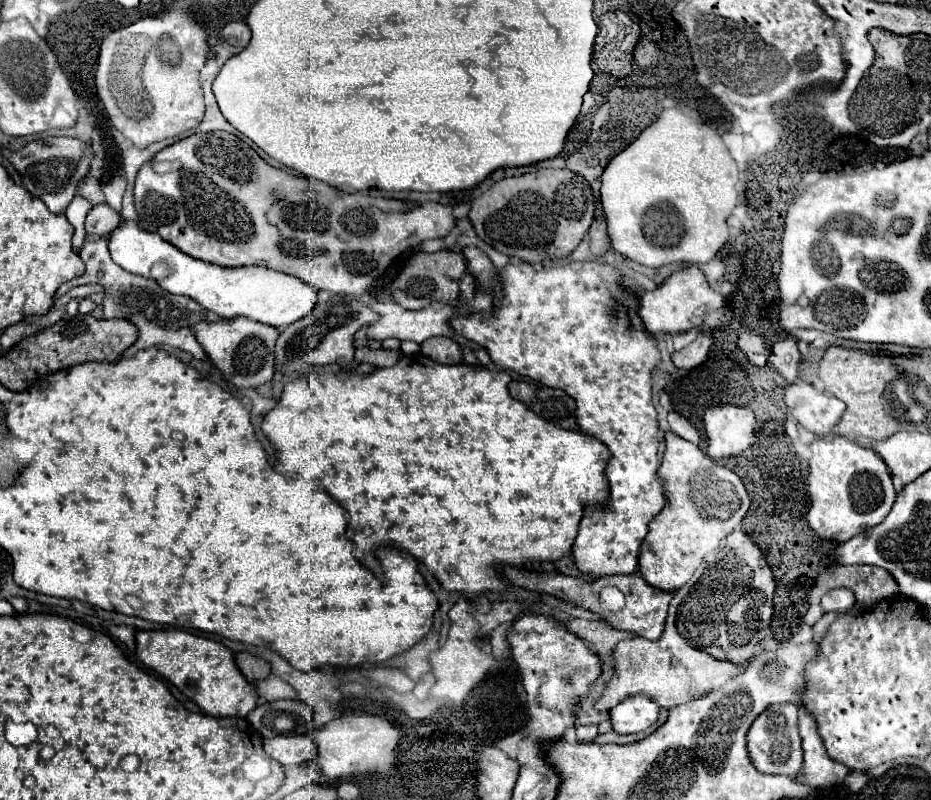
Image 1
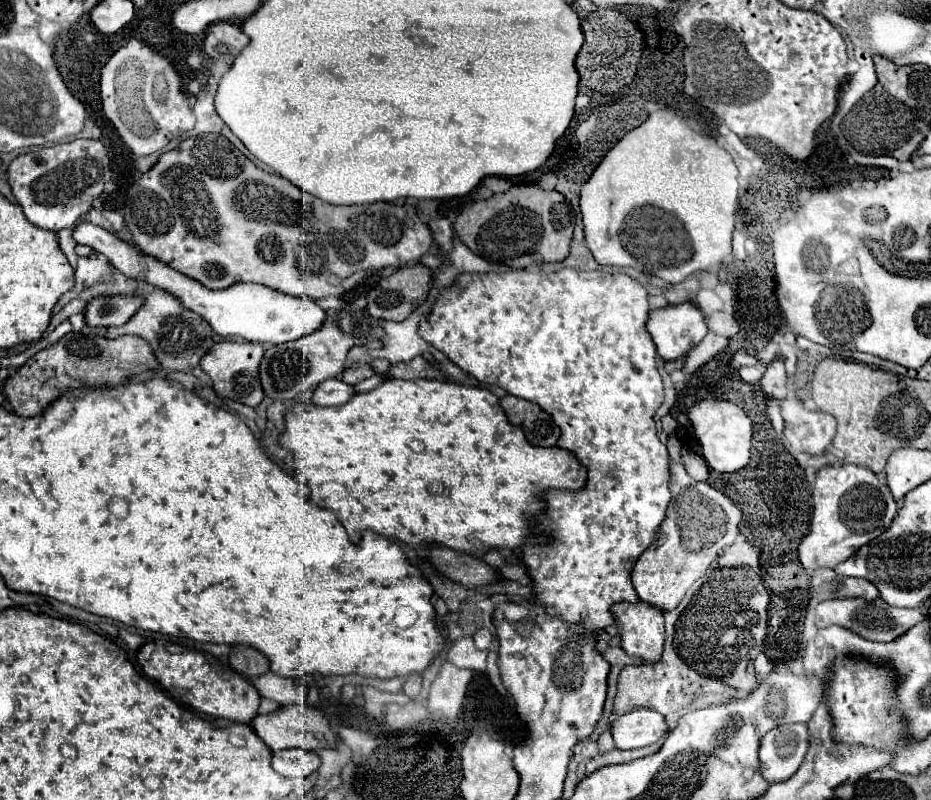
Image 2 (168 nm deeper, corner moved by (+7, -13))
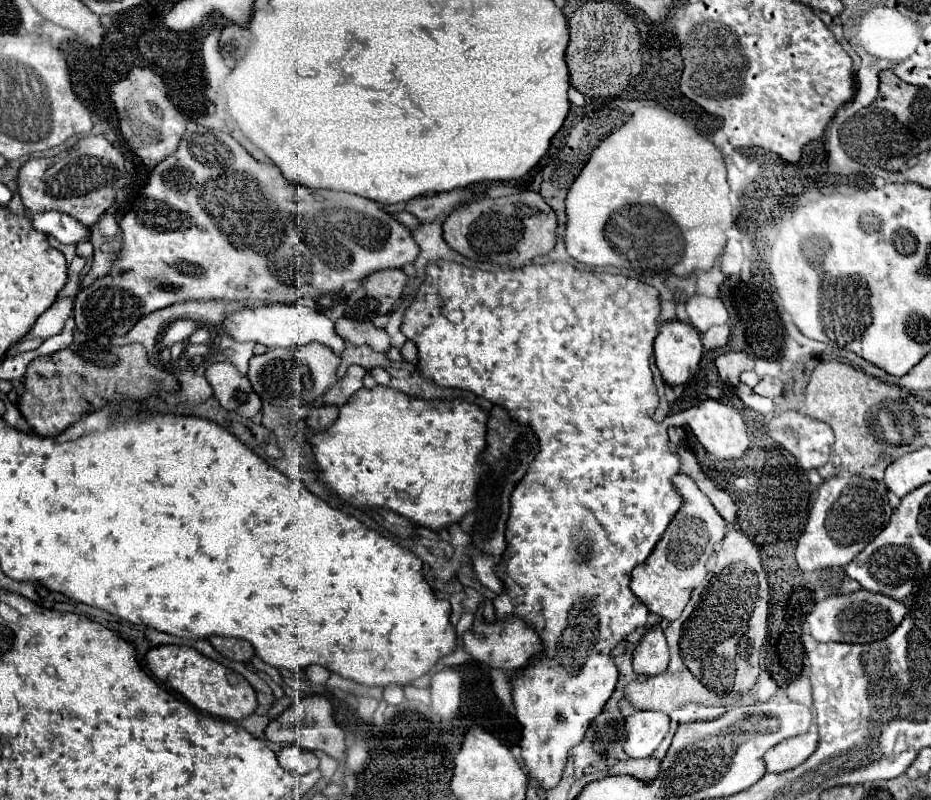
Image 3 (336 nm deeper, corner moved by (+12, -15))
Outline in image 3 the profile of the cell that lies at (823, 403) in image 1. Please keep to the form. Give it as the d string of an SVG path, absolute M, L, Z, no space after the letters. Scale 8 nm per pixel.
M785 411L769 421L769 435L781 447L785 447L803 469L817 469L827 463L833 429L813 417L797 411Z

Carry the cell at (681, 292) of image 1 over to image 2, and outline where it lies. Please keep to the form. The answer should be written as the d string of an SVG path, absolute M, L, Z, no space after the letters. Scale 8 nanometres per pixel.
M694 303L670 305L650 313L648 331L664 361L684 359L708 333L702 311Z

